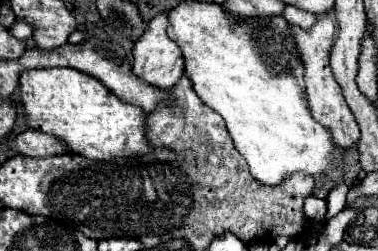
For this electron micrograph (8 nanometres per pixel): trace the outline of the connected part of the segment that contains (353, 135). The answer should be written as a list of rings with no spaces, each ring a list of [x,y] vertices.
[[[319,18],[309,32],[305,32],[305,30],[301,30],[297,26],[291,26],[291,34],[295,36],[297,48],[301,52],[303,64],[305,64],[305,86],[307,86],[307,100],[309,100],[311,116],[331,132],[333,142],[335,142],[337,148],[349,150],[349,148],[357,146],[357,142],[359,142],[359,126],[357,126],[355,116],[351,114],[351,110],[349,110],[349,106],[347,106],[347,102],[343,98],[341,86],[335,82],[335,78],[331,74],[331,68],[329,68],[329,52],[331,52],[333,34],[335,34],[333,20]]]

